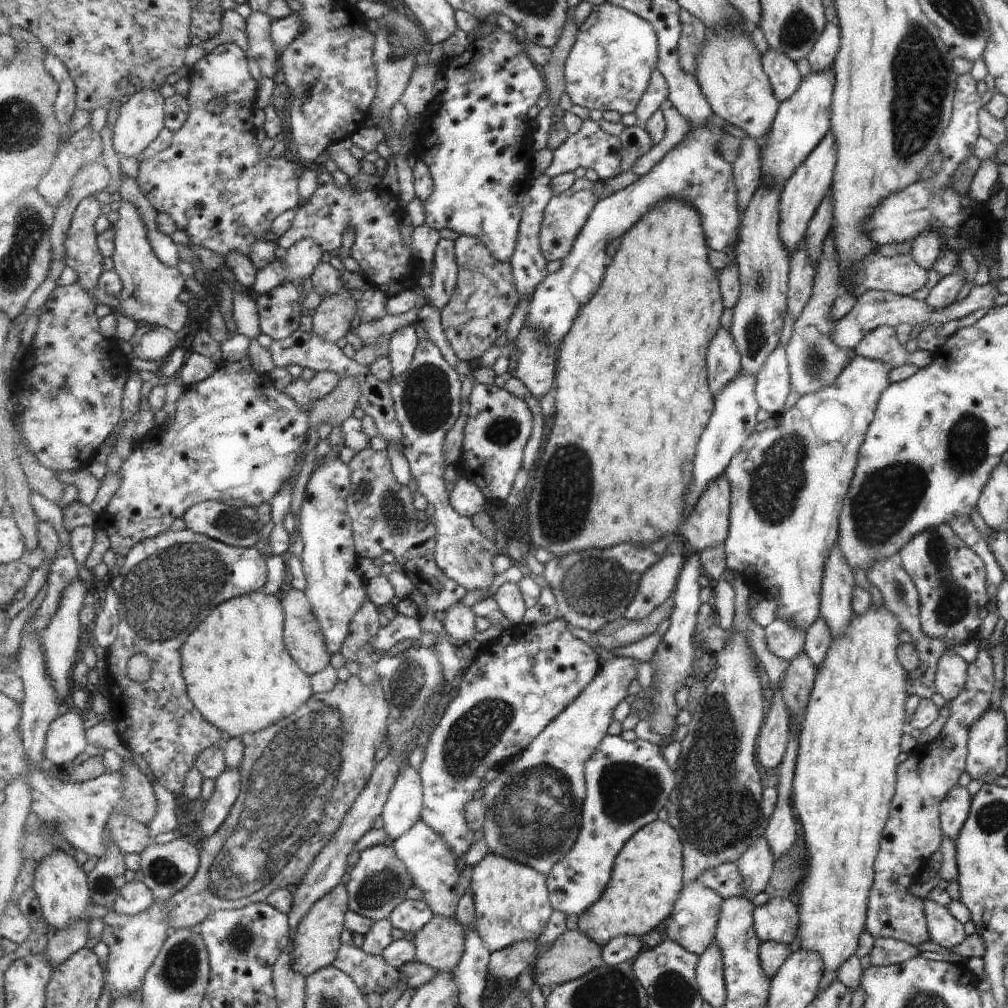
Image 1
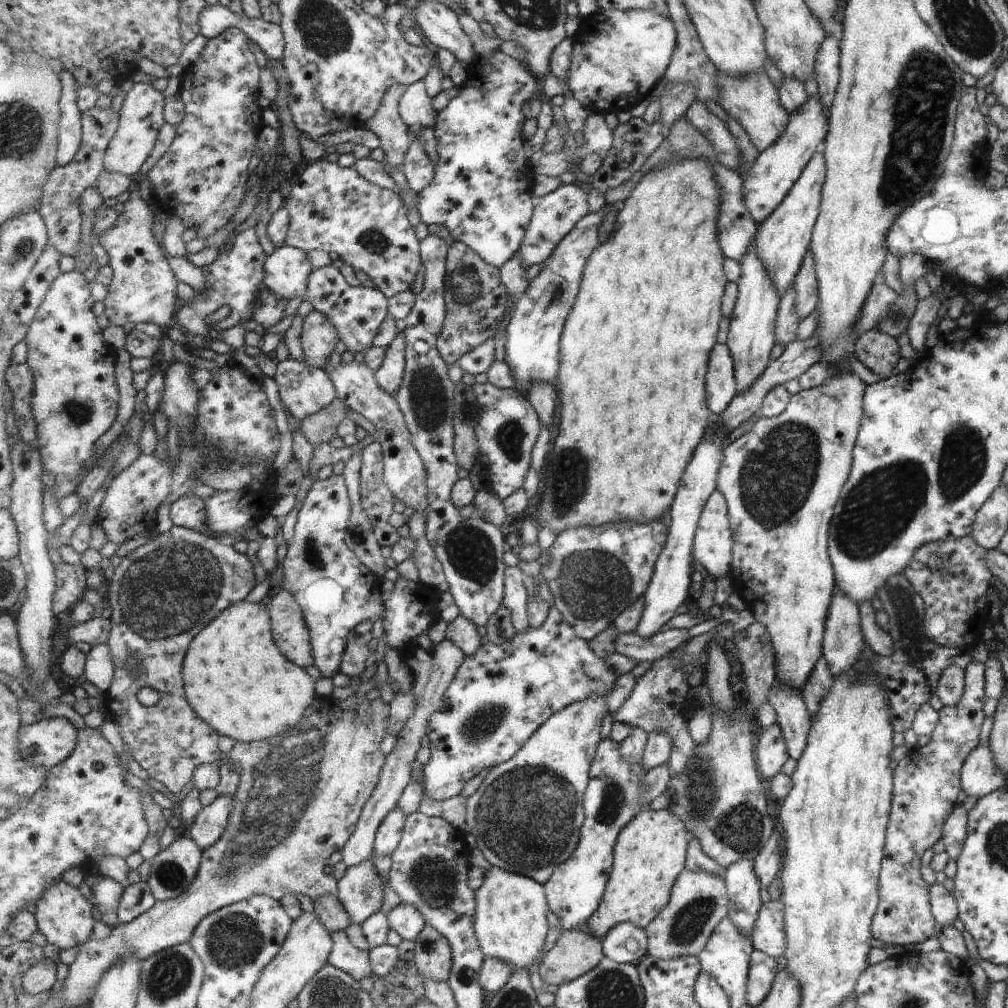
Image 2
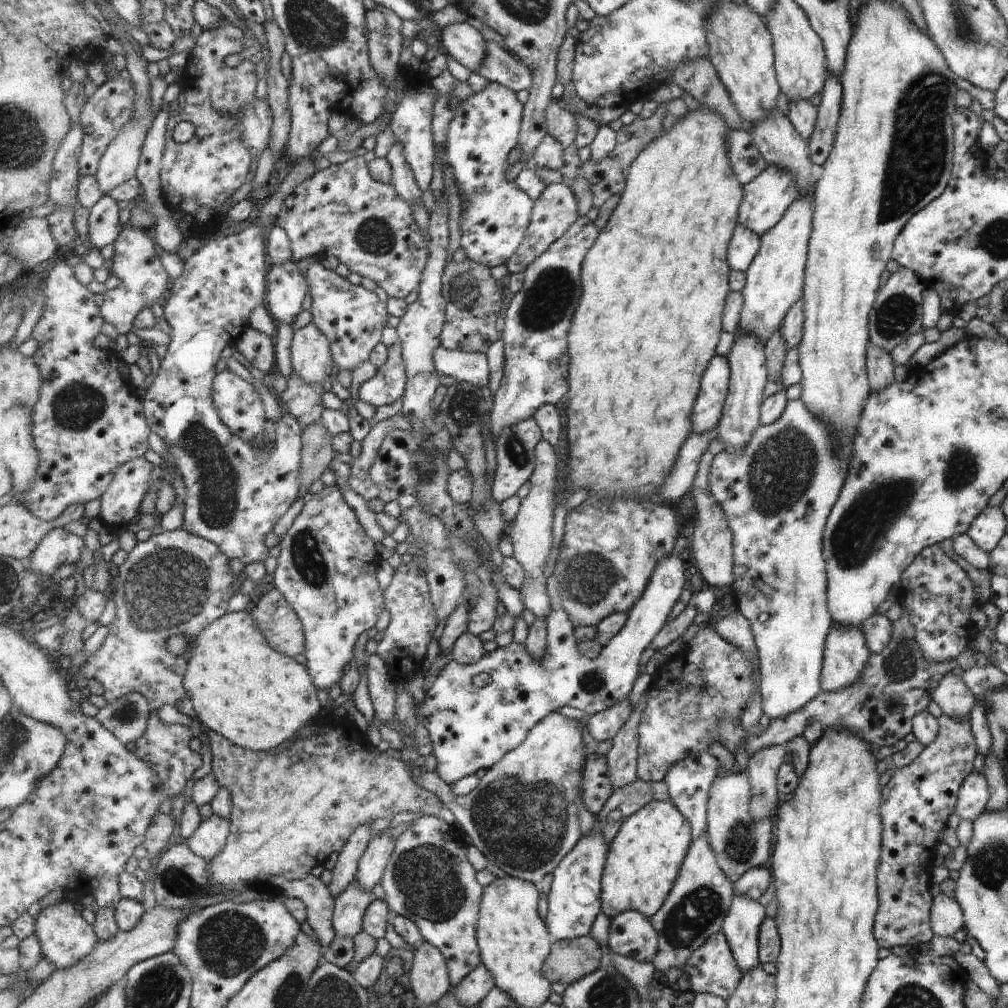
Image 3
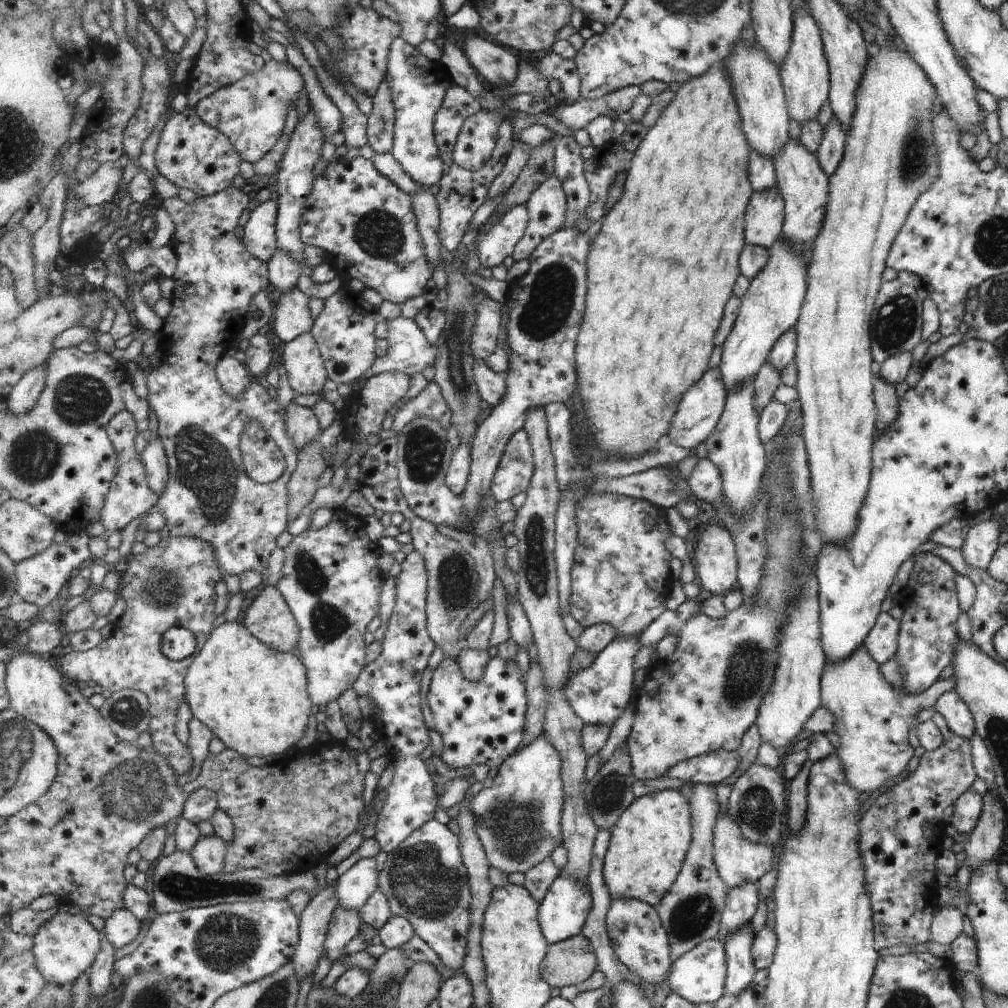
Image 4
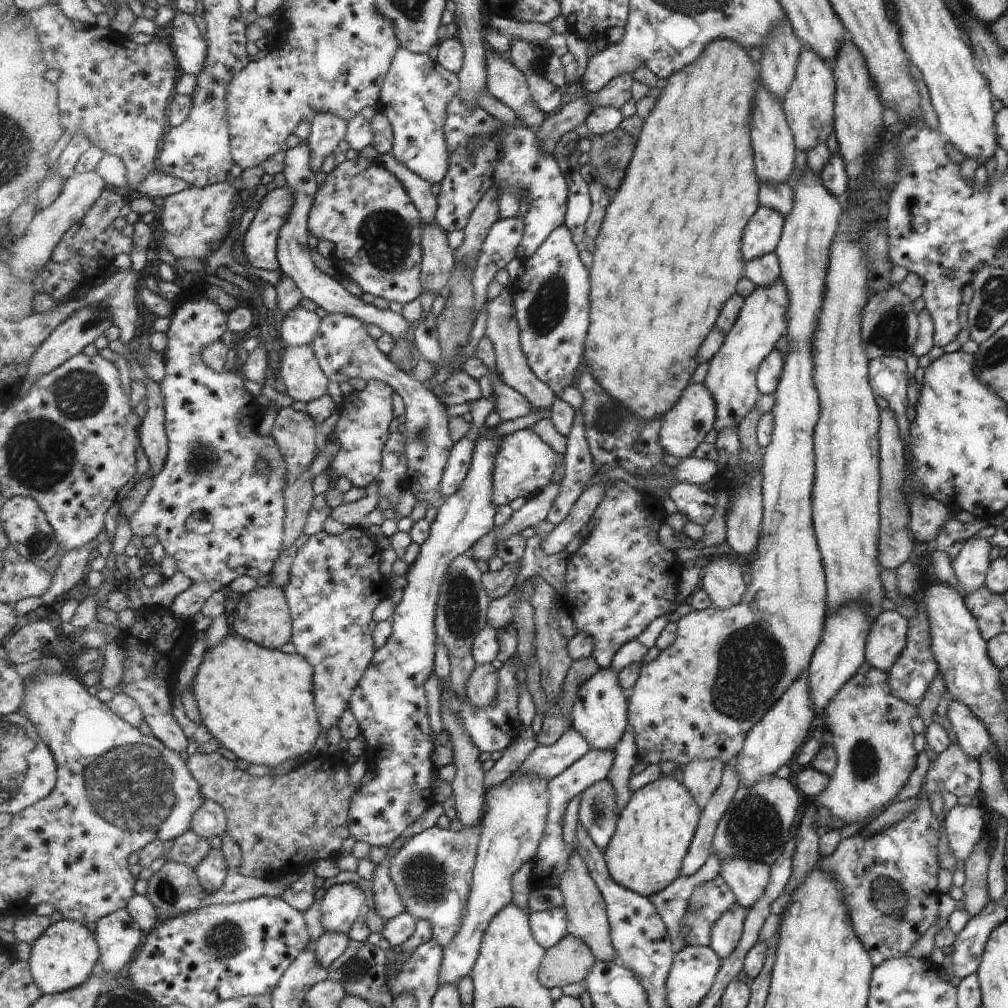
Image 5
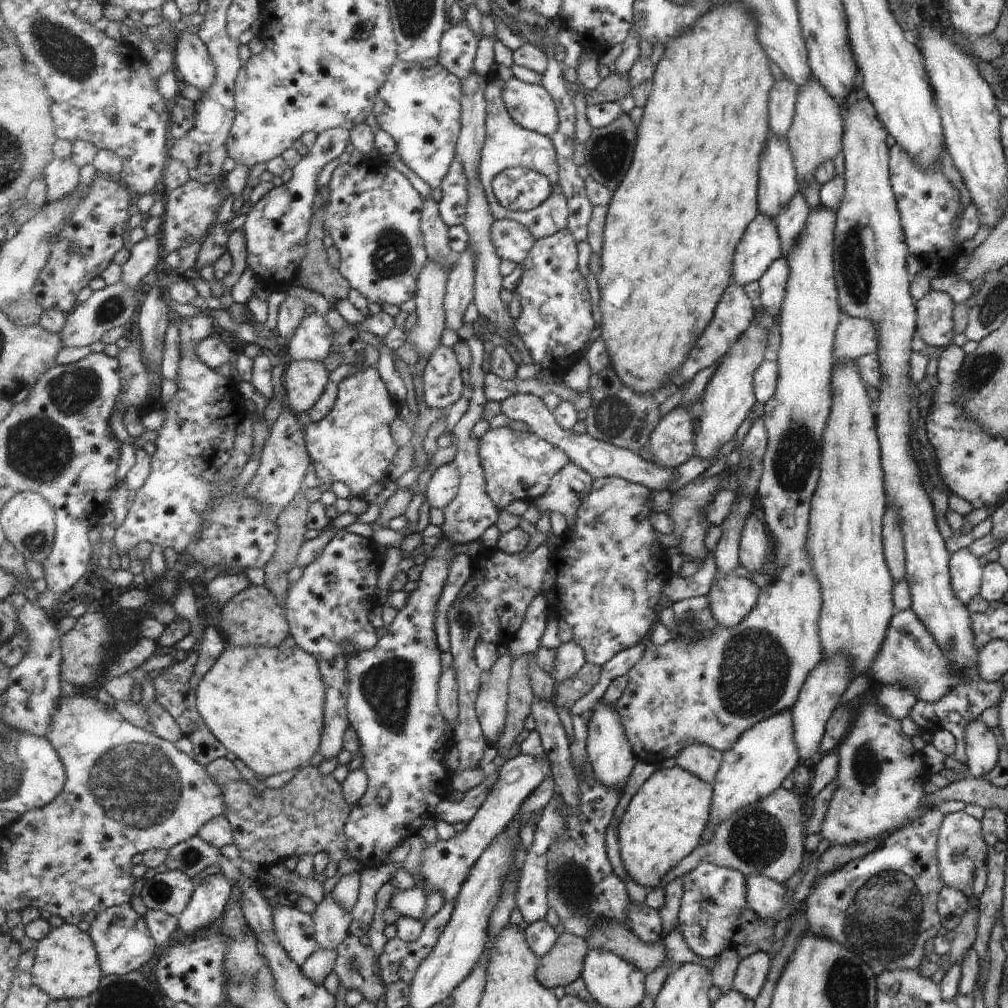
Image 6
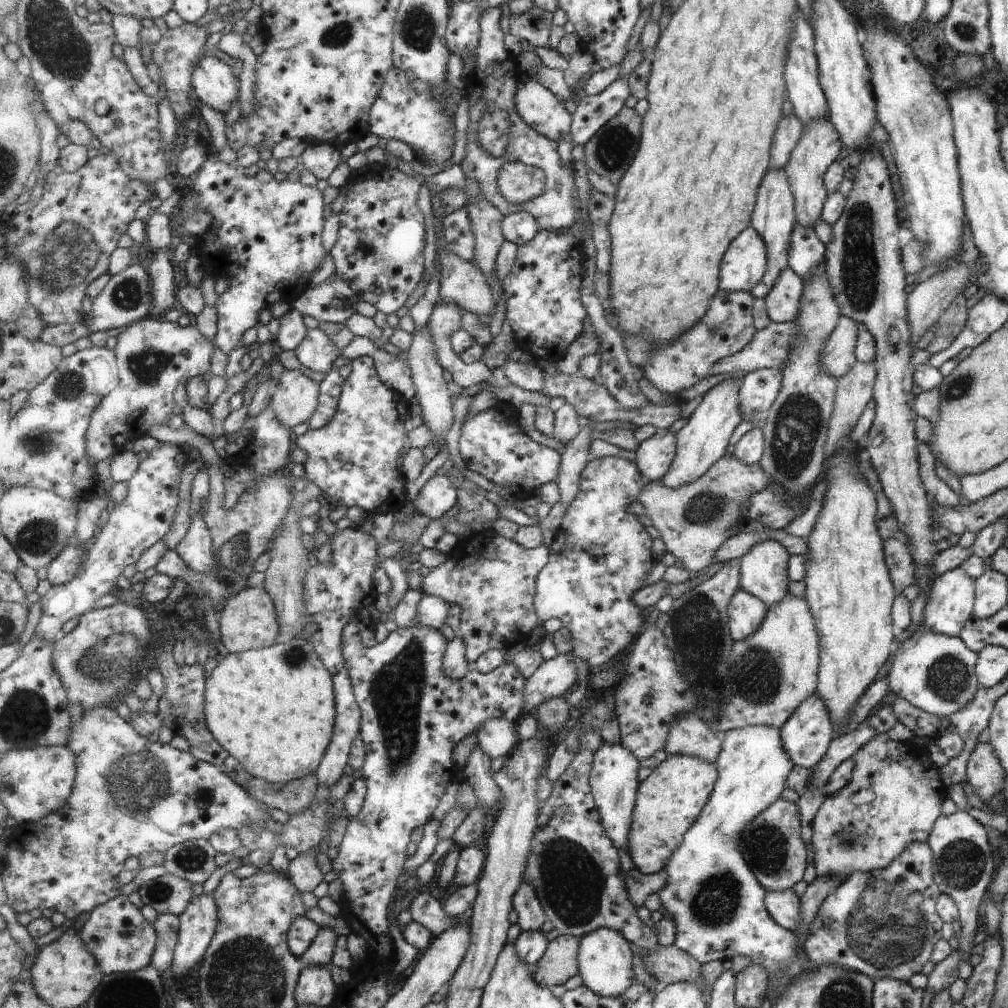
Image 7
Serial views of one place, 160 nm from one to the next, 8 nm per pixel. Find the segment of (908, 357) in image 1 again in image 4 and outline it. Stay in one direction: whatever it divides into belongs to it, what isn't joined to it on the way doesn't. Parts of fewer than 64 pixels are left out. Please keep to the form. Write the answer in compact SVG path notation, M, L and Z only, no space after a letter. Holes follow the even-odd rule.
M874 374L872 378L872 399L876 408L875 433L880 433L897 416L894 386Z

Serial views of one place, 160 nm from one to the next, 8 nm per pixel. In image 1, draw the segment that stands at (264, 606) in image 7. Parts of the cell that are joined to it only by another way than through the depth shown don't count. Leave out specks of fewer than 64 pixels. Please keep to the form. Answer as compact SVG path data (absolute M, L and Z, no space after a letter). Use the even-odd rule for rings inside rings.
M291 589L281 599L286 616L284 641L288 646L289 654L292 654L301 670L304 670L305 674L309 676L327 670L331 666L332 652L328 649L320 618L316 615L314 606L306 592Z

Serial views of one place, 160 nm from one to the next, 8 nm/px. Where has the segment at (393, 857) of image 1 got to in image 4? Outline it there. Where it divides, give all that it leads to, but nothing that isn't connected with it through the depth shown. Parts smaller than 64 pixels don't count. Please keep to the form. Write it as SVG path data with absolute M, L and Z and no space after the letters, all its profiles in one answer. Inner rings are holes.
M336 908L326 941L326 954L333 962L340 960L345 947L360 934L361 920L361 915L356 910Z

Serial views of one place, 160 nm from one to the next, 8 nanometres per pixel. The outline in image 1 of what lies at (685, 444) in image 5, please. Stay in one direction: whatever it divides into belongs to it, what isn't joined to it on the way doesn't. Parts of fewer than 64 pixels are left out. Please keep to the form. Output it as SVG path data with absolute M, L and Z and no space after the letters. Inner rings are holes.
M720 327L709 348L708 383L713 394L720 393L742 369L741 355L730 329Z

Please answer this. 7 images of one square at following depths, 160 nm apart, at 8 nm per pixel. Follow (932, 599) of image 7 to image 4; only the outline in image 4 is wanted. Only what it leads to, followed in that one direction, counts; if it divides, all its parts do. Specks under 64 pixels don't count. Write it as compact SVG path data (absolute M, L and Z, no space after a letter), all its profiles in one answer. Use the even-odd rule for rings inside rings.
M988 519L968 527L960 553L962 559L973 568L986 570L990 558L998 547L1001 521Z

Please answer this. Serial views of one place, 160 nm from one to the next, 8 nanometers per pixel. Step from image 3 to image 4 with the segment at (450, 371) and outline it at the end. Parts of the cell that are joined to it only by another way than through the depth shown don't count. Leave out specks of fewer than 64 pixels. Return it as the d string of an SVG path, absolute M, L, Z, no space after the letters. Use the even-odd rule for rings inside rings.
M401 316L387 322L389 335L388 353L385 358L377 357L375 370L381 372L403 371L410 377L435 367L439 358L439 347L430 344L415 319ZM483 359L474 360L474 379L482 399L495 408L507 392L507 374L491 370Z

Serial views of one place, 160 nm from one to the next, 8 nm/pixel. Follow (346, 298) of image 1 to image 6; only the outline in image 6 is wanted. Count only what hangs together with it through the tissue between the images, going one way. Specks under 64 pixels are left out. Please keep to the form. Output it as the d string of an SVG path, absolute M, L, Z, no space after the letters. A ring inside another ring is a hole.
M288 361L283 374L283 385L289 408L297 415L308 412L320 401L329 383L329 371L322 362Z

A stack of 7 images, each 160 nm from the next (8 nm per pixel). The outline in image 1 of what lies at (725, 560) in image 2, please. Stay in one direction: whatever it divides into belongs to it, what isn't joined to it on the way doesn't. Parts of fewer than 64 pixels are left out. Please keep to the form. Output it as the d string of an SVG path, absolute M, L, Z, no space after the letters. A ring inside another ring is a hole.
M723 473L701 493L694 511L683 522L679 530L681 537L690 548L702 552L710 546L725 543L730 533L732 512L732 482Z

